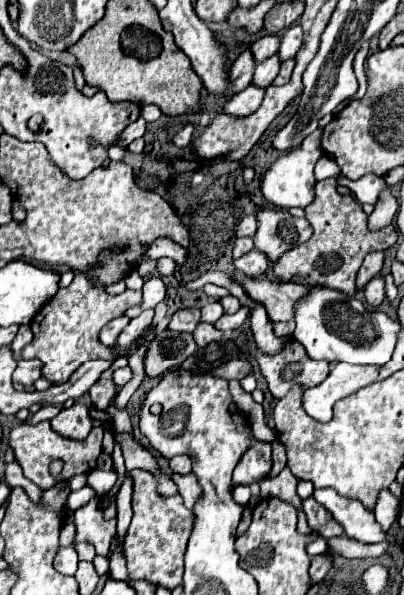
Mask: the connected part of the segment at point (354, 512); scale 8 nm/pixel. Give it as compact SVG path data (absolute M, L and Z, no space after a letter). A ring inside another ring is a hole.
M315 489L313 498L323 504L333 518L345 528L345 536L359 542L381 542L385 540L385 532L377 524L371 510L367 510L359 500L343 498L335 494L335 489Z

